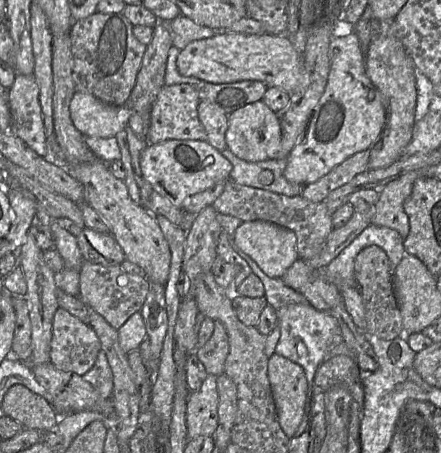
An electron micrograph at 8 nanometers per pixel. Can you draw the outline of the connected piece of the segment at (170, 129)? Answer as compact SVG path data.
M190 84L164 85L151 110L150 127L147 140L156 144L166 140L200 140L207 141L205 129L198 117L198 104L200 98Z

